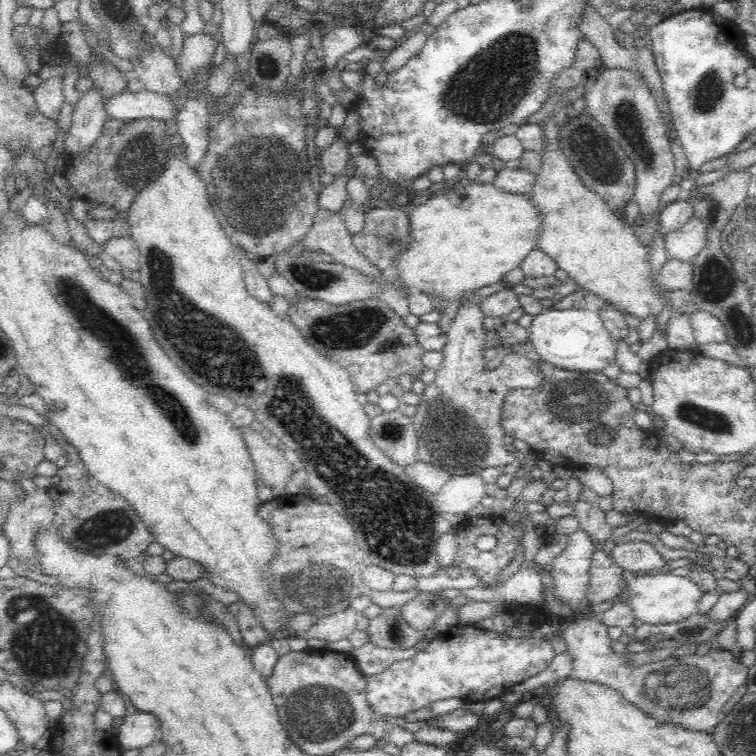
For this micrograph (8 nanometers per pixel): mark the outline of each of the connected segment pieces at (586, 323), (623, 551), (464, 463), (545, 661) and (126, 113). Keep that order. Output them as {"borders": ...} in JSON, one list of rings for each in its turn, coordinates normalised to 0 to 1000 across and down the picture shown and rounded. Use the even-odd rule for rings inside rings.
{"borders":[[[[761,405],[749,409],[718,409],[716,414],[706,418],[702,426],[700,448],[716,474],[735,485],[765,492],[795,493],[808,479],[813,479],[816,460],[819,459],[817,451],[807,444],[796,419],[788,411],[767,409]]],[[[816,713],[815,722],[810,725],[806,734],[810,742],[824,754],[837,755],[853,754],[856,757],[866,751],[874,751],[880,742],[865,726],[860,717],[821,717]]],[[[616,382],[603,394],[606,405],[603,417],[589,439],[590,451],[585,458],[582,487],[577,487],[574,504],[561,509],[550,533],[550,545],[544,552],[550,577],[553,578],[552,606],[558,611],[585,619],[598,628],[630,627],[640,619],[659,619],[683,615],[683,601],[669,595],[667,589],[668,574],[661,558],[663,537],[673,516],[677,513],[709,513],[717,508],[720,493],[714,485],[696,471],[681,466],[668,470],[656,487],[646,487],[638,476],[640,435],[638,423],[642,419],[636,402],[640,396],[632,393],[632,382]]],[[[608,825],[608,839],[582,837],[542,870],[526,870],[500,892],[487,892],[484,921],[499,946],[533,947],[593,923],[643,929],[660,923],[676,907],[725,884],[733,858],[722,845],[677,844],[667,837]]],[[[169,118],[156,122],[138,134],[136,144],[140,157],[157,160],[201,156],[229,163],[233,157],[229,135],[222,128],[193,118],[184,122],[173,122]]]]}

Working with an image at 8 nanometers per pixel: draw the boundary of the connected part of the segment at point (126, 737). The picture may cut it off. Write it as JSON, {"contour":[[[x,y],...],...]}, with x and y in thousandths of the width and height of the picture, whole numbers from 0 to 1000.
{"contour":[[[171,939],[163,948],[153,971],[161,992],[187,991],[213,981],[214,963],[209,951],[198,943]]]}

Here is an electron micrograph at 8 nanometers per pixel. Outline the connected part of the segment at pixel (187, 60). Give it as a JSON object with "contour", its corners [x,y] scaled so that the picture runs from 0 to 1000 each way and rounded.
{"contour":[[[269,42],[257,46],[249,46],[243,56],[241,77],[235,79],[234,87],[238,102],[243,108],[253,101],[253,94],[258,89],[275,89],[279,79],[279,70],[284,66],[286,57]]]}

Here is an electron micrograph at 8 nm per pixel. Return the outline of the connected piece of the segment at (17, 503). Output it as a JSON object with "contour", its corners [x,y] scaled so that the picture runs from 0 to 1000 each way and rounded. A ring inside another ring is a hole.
{"contour":[[[48,643],[45,651],[29,648],[17,659],[13,679],[9,681],[3,705],[15,720],[15,729],[29,746],[37,746],[42,738],[40,704],[50,694],[71,692],[73,668],[61,647]]]}

